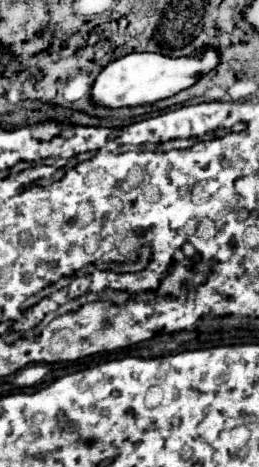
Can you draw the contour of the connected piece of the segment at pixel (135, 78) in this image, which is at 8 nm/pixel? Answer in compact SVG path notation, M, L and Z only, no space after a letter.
M206 48L200 56L190 58L168 58L162 54L128 54L114 62L110 62L94 80L90 100L94 106L104 108L134 108L144 104L154 104L158 100L170 98L184 88L190 88L202 74L210 72L218 64L218 52L214 48Z

